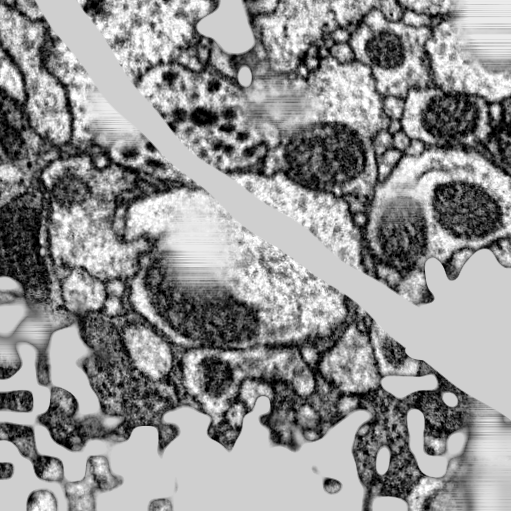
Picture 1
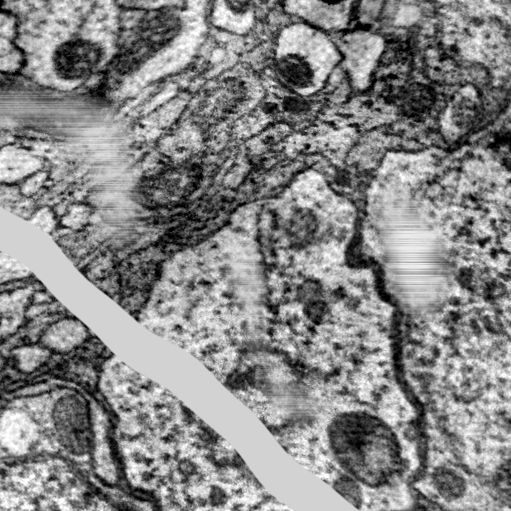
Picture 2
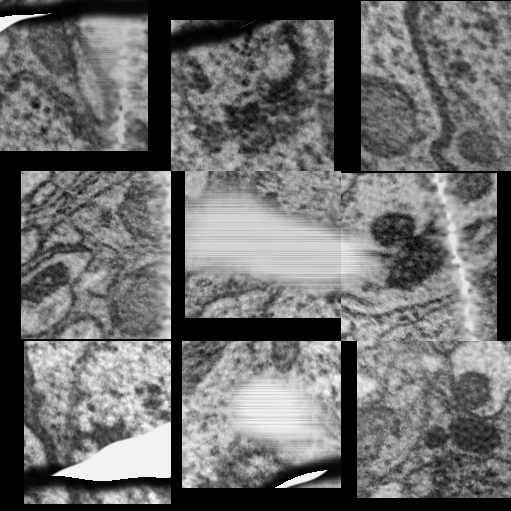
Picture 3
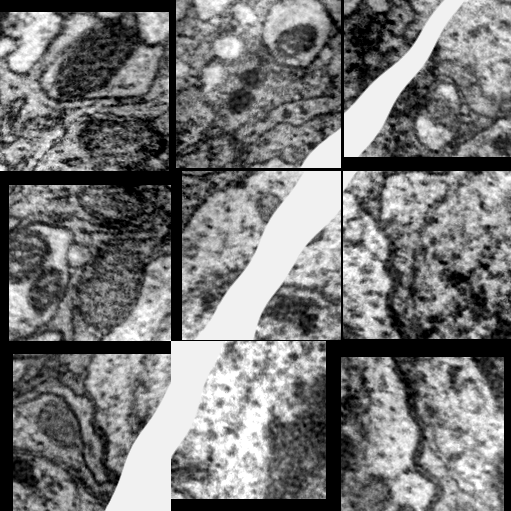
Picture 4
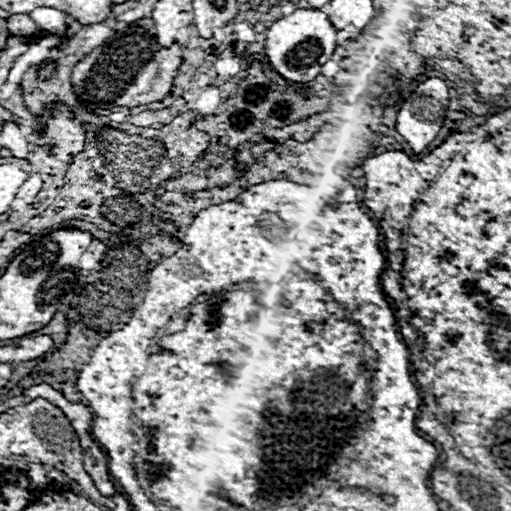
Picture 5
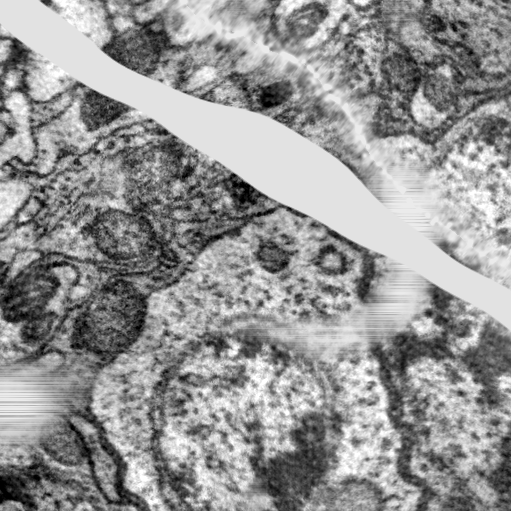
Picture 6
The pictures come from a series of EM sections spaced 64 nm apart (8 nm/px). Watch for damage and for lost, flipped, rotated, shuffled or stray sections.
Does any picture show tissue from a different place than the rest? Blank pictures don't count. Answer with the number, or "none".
1

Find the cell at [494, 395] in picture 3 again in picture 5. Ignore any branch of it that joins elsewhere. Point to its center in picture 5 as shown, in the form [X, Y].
[297, 47]

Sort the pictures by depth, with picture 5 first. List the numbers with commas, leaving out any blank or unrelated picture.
5, 4, 6, 3, 2

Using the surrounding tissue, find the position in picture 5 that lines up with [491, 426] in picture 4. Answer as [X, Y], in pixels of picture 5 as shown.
[490, 392]

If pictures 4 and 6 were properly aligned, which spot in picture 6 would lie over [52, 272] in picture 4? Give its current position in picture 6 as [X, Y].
[55, 303]

